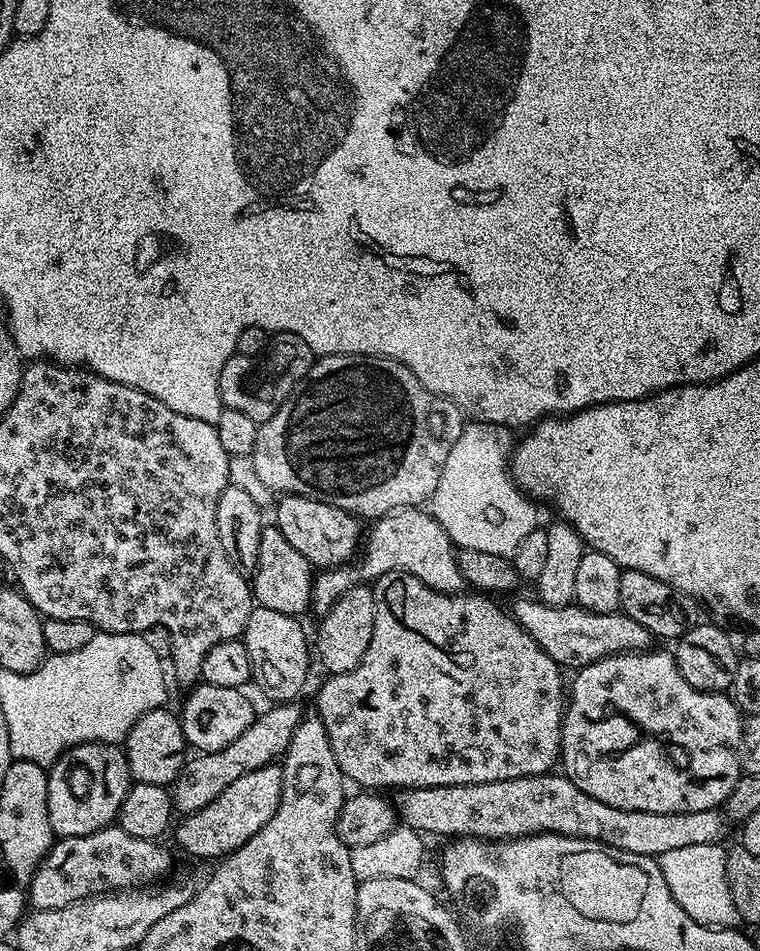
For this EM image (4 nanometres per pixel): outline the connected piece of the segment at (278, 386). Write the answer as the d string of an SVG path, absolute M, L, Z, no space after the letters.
M277 332L269 339L266 350L249 356L237 354L230 357L226 362L226 366L222 366L220 403L230 410L242 410L242 414L246 414L249 418L254 418L256 424L265 424L267 420L274 418L274 414L282 406L282 402L286 402L286 398L292 395L296 385L307 376L312 368L313 359L314 353L310 350L310 346L306 346L306 342L302 342L302 338L298 338L298 334Z

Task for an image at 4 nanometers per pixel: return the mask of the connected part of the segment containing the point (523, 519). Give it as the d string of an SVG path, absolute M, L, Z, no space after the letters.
M465 423L458 442L446 454L446 466L442 466L442 478L430 501L430 514L446 530L457 549L483 550L485 554L498 554L511 557L518 550L522 538L538 527L536 520L537 505L516 487L510 471L509 453L514 447L513 433L503 424Z

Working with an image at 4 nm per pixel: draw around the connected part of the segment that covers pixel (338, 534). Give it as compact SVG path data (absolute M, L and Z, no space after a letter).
M284 494L275 501L275 512L275 528L285 536L286 542L290 542L290 546L294 546L294 550L298 550L298 554L302 554L302 558L312 563L313 569L323 570L347 565L351 561L348 559L352 555L355 557L361 547L361 521L351 512L342 510L338 506L330 506L314 498Z

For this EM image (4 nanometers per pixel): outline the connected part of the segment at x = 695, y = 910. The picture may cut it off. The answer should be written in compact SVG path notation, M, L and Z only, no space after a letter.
M720 844L681 846L658 857L658 874L664 880L666 891L686 910L691 923L703 924L708 930L732 930L741 923L726 882L727 857L727 851Z

